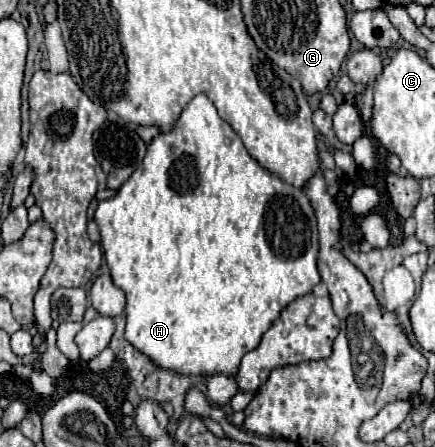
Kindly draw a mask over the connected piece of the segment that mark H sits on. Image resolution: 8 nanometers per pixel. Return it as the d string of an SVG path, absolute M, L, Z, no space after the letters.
M197 94L197 96L185 106L181 118L177 120L177 124L175 124L175 128L173 128L171 132L159 134L159 136L149 144L147 154L145 154L145 158L143 158L143 164L141 164L141 166L133 172L133 176L119 188L119 192L117 192L113 198L109 198L109 200L99 202L99 208L97 208L97 212L95 212L95 222L97 222L99 232L101 232L101 246L103 246L103 252L105 252L105 262L107 262L107 266L109 266L109 270L111 270L113 284L119 286L119 288L125 292L125 296L127 296L127 304L125 304L125 316L127 316L125 338L127 338L139 352L143 352L155 366L159 366L159 368L163 368L163 370L173 370L173 372L177 372L177 374L189 374L189 376L215 376L215 374L225 374L225 376L229 376L229 378L235 378L235 374L237 374L237 370L239 370L241 358L243 358L249 350L255 350L255 348L259 346L261 336L263 336L263 334L269 330L269 326L279 318L281 310L287 308L287 304L291 304L295 298L309 294L309 292L319 284L319 280L321 280L321 278L319 278L319 272L317 272L317 252L319 252L319 242L317 242L317 220L315 220L313 208L311 208L311 204L309 204L309 198L305 196L303 190L299 190L299 188L295 188L295 186L291 186L291 184L285 184L281 178L277 178L277 176L269 174L267 170L263 170L263 168L257 164L257 160L253 160L253 158L247 154L247 150L245 150L241 138L239 138L239 136L233 132L233 128L217 114L217 108L213 106L213 102L211 102L205 94Z

